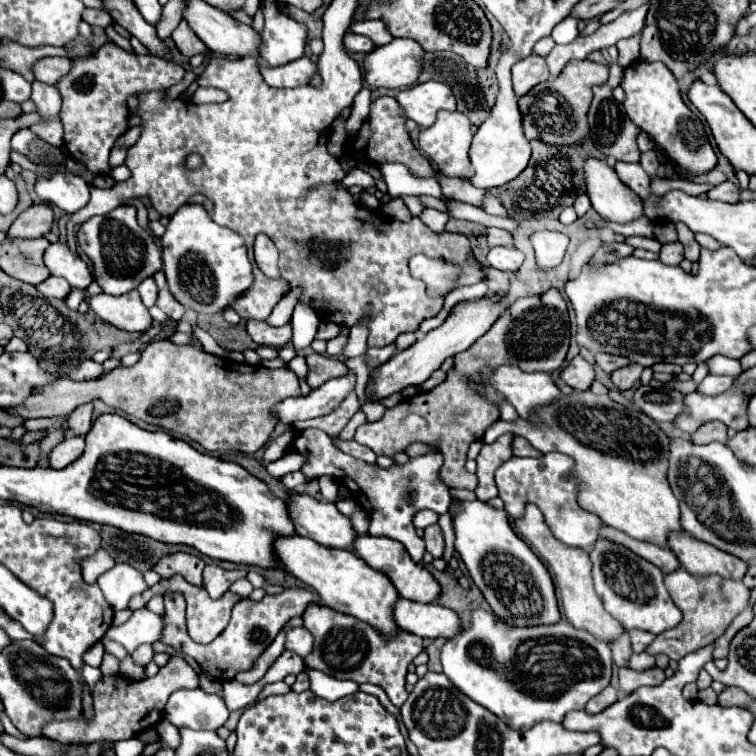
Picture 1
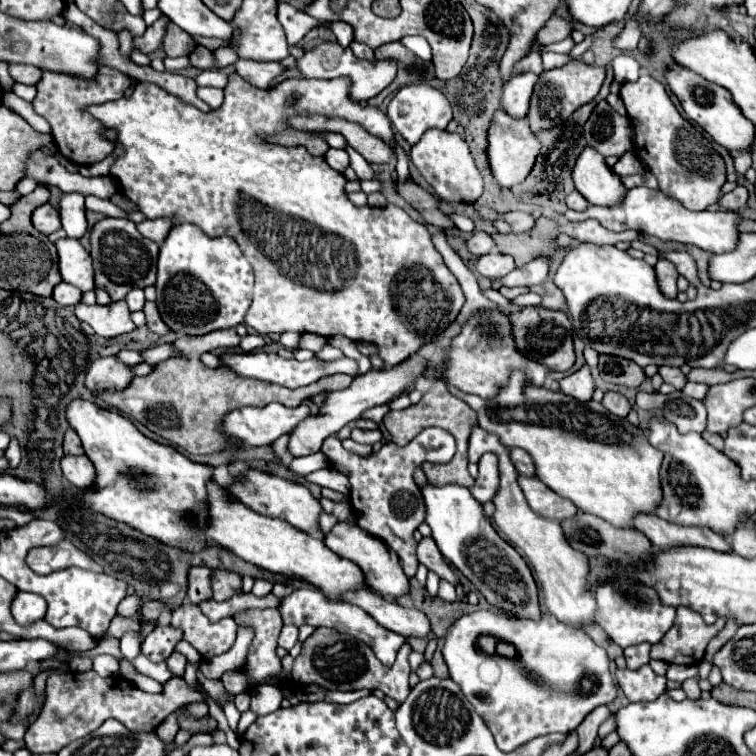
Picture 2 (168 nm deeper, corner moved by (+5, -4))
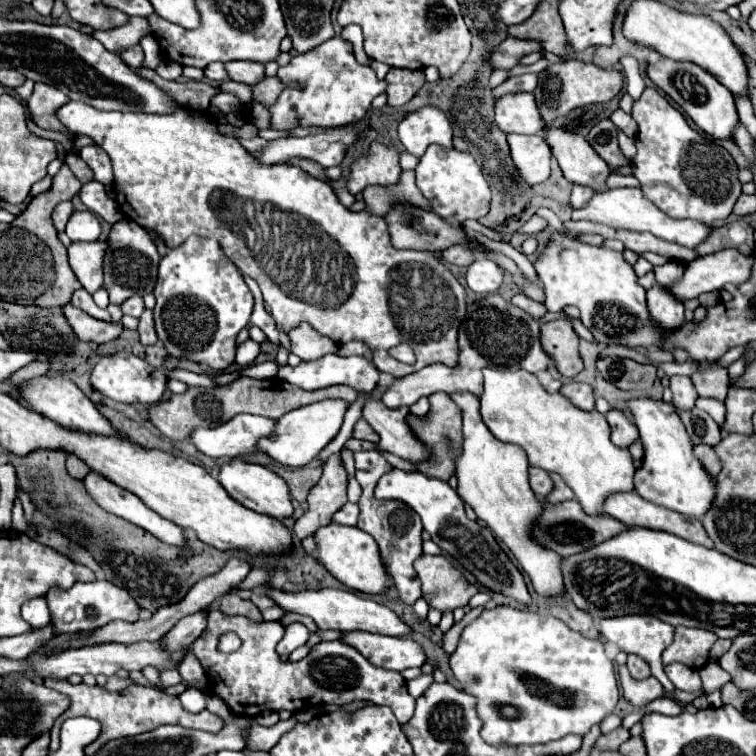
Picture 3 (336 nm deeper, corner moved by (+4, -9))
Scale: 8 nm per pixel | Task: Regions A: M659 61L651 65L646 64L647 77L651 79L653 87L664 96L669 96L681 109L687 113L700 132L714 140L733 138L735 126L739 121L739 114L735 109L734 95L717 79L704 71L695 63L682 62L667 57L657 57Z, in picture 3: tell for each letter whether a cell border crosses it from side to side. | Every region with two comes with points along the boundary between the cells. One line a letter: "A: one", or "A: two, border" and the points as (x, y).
A: one

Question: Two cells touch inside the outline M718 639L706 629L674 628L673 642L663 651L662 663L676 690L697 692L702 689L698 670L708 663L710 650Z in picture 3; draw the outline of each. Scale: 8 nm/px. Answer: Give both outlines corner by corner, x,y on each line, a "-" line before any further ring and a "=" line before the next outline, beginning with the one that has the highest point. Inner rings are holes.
678,626
674,628
673,642
662,654
664,666
678,662
699,670
709,660
710,650
719,637
706,629
=
675,662
664,666
664,671
676,690
697,692
702,689
702,681
698,670
693,670
691,667

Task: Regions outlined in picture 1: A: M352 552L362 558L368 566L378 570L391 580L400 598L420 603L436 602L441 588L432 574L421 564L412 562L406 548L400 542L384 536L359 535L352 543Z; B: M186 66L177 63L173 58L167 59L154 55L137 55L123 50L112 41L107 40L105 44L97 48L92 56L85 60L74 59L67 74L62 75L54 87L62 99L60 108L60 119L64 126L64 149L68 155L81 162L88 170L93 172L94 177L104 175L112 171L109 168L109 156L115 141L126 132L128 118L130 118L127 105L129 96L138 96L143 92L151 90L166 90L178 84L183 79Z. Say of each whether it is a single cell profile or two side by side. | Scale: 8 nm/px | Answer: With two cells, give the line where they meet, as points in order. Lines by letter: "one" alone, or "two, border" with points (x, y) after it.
A: one
B: one

